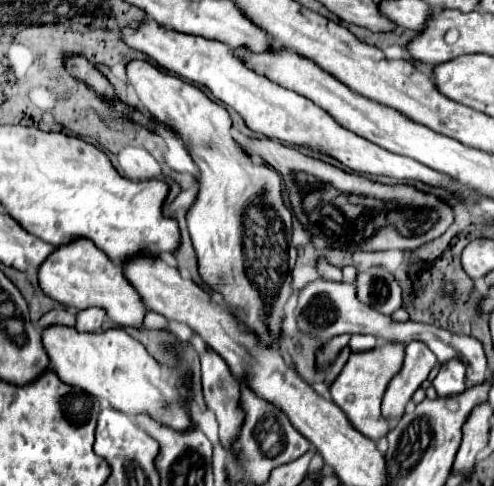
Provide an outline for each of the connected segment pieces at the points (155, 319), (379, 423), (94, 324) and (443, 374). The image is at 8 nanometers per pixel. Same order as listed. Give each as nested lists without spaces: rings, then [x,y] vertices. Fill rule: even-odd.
[[[150,311],[144,319],[144,327],[146,329],[156,329],[156,331],[168,331],[168,321],[162,315],[156,315],[156,313]]]
[[[384,343],[372,351],[352,353],[350,359],[346,361],[344,369],[340,371],[340,375],[328,387],[332,401],[346,413],[350,425],[370,439],[386,437],[386,433],[388,433],[386,419],[380,413],[380,403],[382,403],[388,381],[394,377],[394,373],[398,373],[398,365],[402,363],[402,349],[404,349],[404,345],[386,345]]]
[[[90,307],[86,311],[78,311],[74,329],[76,331],[86,331],[86,333],[100,331],[104,317],[106,317],[106,313],[102,313],[102,309],[98,309],[98,307]]]
[[[458,359],[444,363],[440,367],[440,373],[432,381],[438,397],[448,397],[448,395],[462,393],[466,389],[466,385],[464,385],[464,373],[466,373],[466,367]]]

